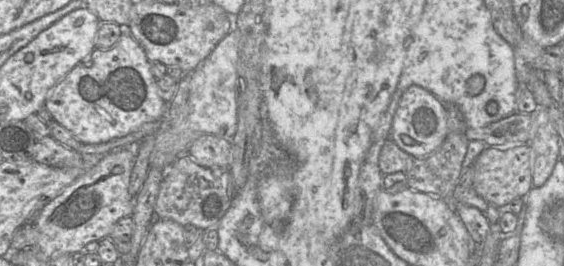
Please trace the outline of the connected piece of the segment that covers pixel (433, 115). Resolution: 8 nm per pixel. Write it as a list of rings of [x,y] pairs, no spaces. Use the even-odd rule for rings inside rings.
[[[410,86],[401,96],[392,120],[392,142],[413,158],[425,157],[435,152],[444,142],[448,133],[447,114],[444,103],[428,90]],[[405,134],[414,140],[413,145],[406,145],[401,136]]]

